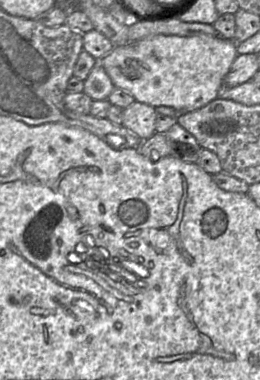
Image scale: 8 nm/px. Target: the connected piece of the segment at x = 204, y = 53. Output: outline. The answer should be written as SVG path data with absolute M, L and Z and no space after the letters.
M155 35L124 46L115 46L113 50L98 60L110 76L115 87L131 94L136 101L151 106L169 106L178 112L178 116L198 110L217 99L224 77L237 57L237 42L223 37L209 35L177 36Z

